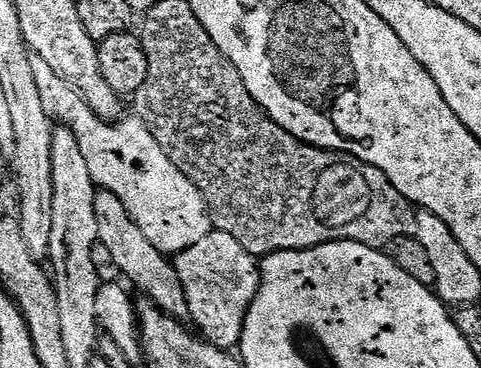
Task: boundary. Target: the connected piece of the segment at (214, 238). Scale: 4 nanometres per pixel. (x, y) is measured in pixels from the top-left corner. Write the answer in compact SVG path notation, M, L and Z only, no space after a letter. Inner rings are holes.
M214 230L207 238L195 242L195 246L176 253L175 267L185 291L189 316L197 323L196 331L217 348L236 349L241 343L249 307L261 285L258 261L231 234Z

